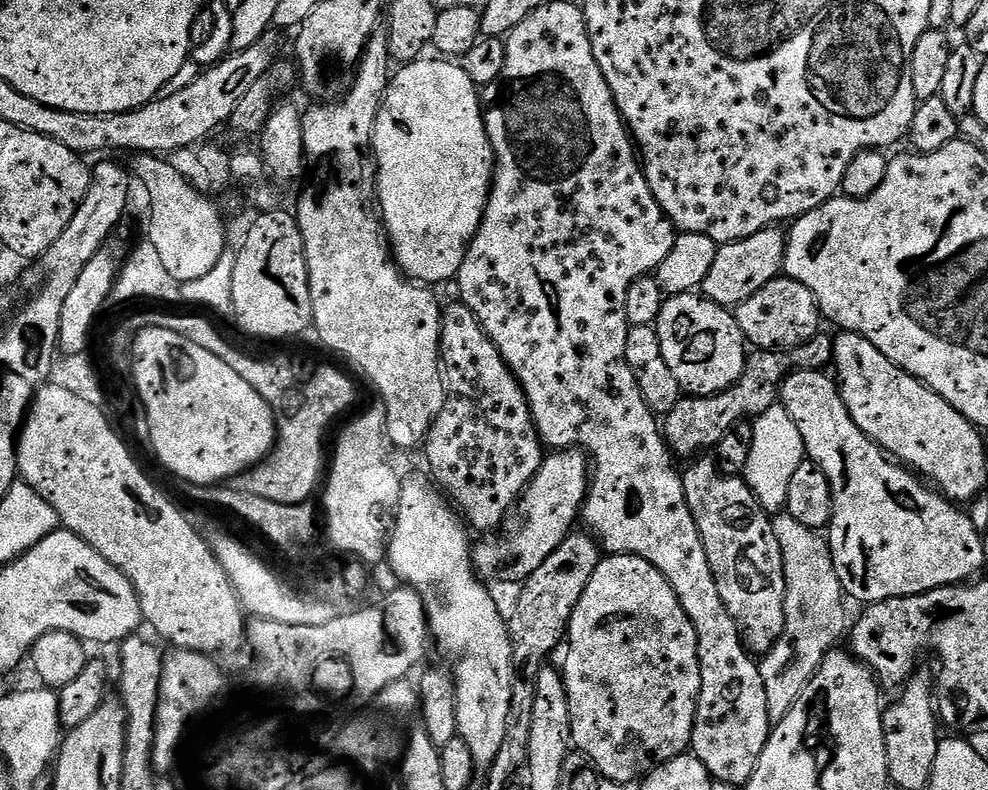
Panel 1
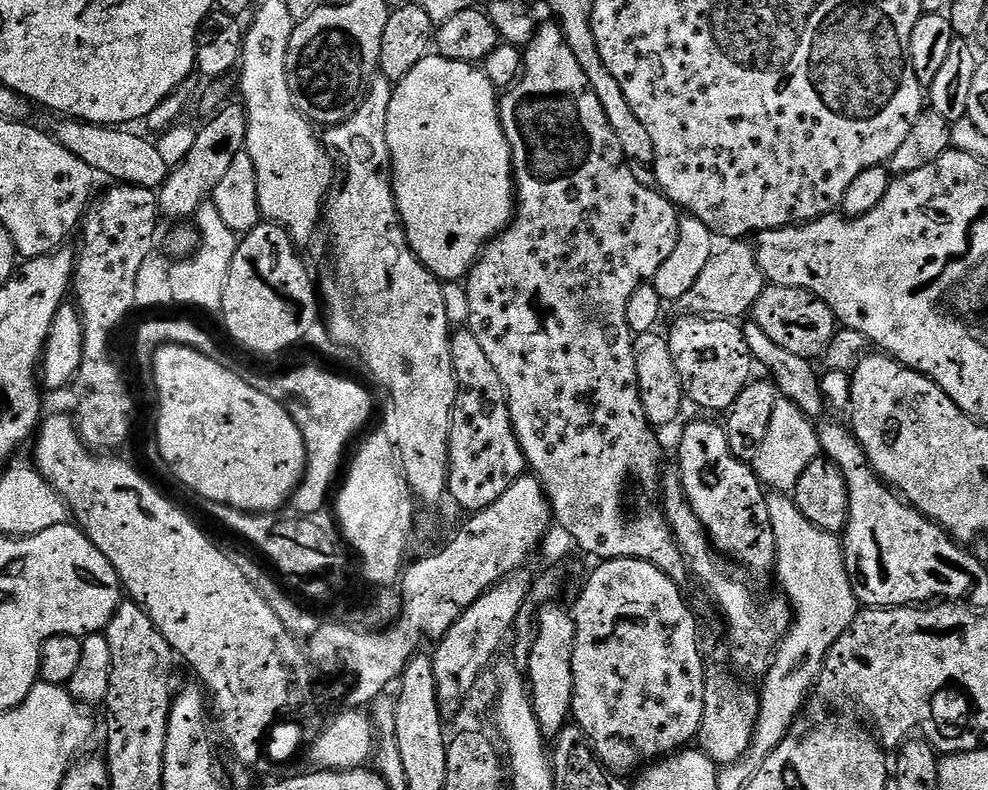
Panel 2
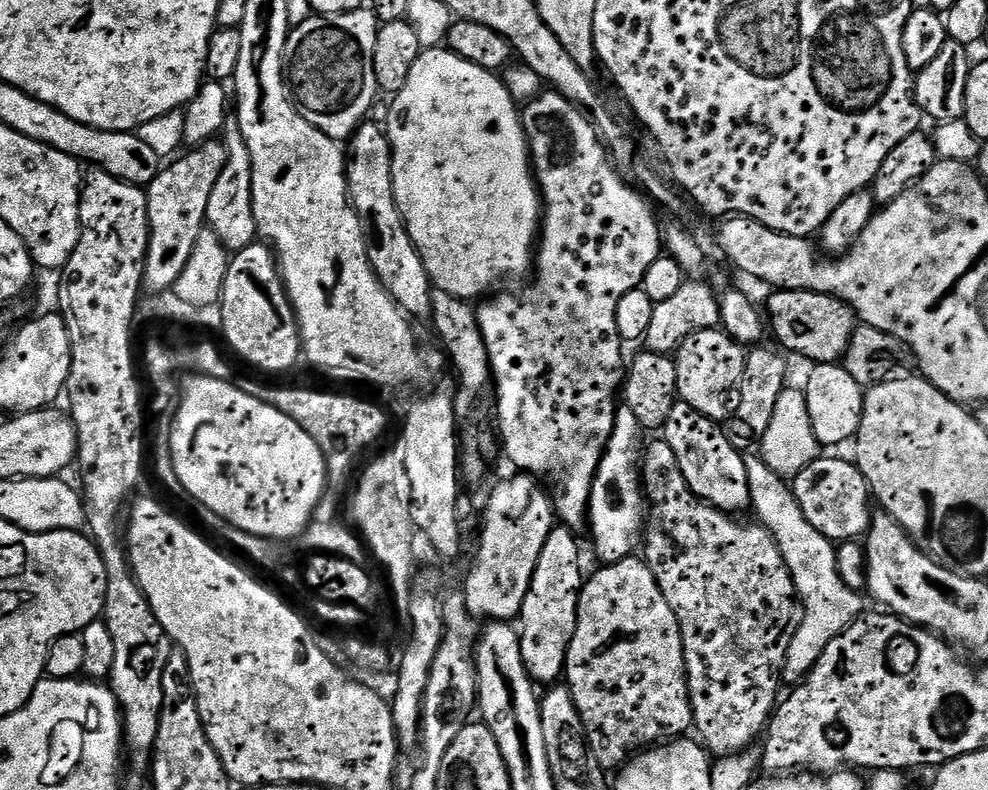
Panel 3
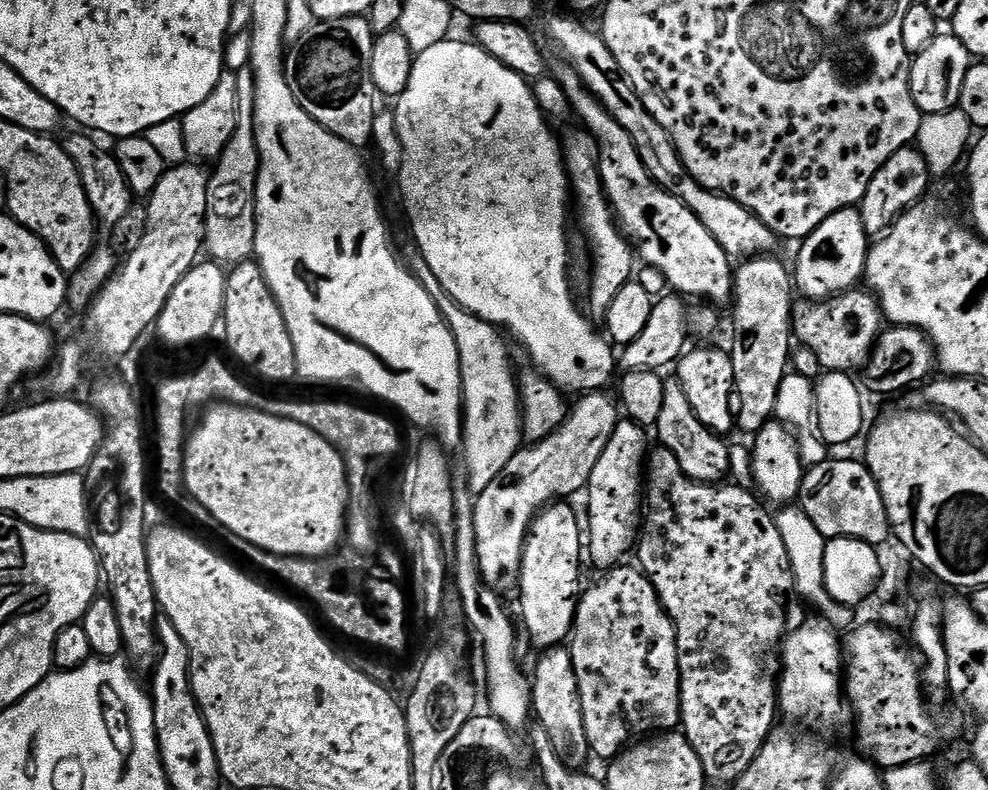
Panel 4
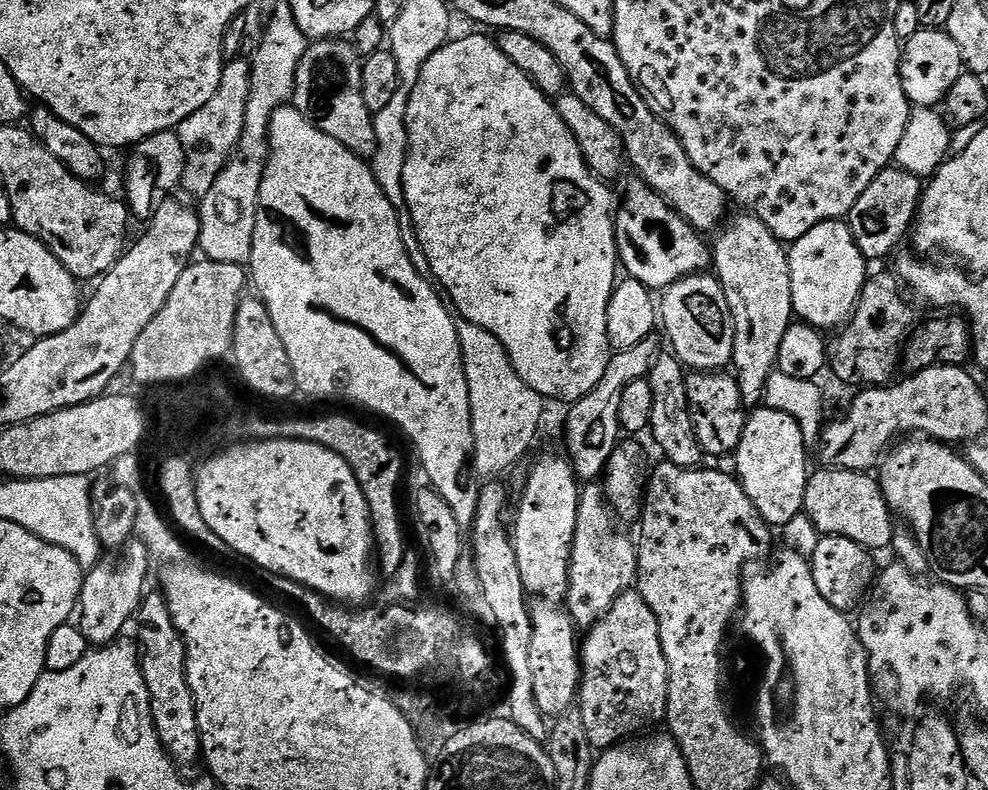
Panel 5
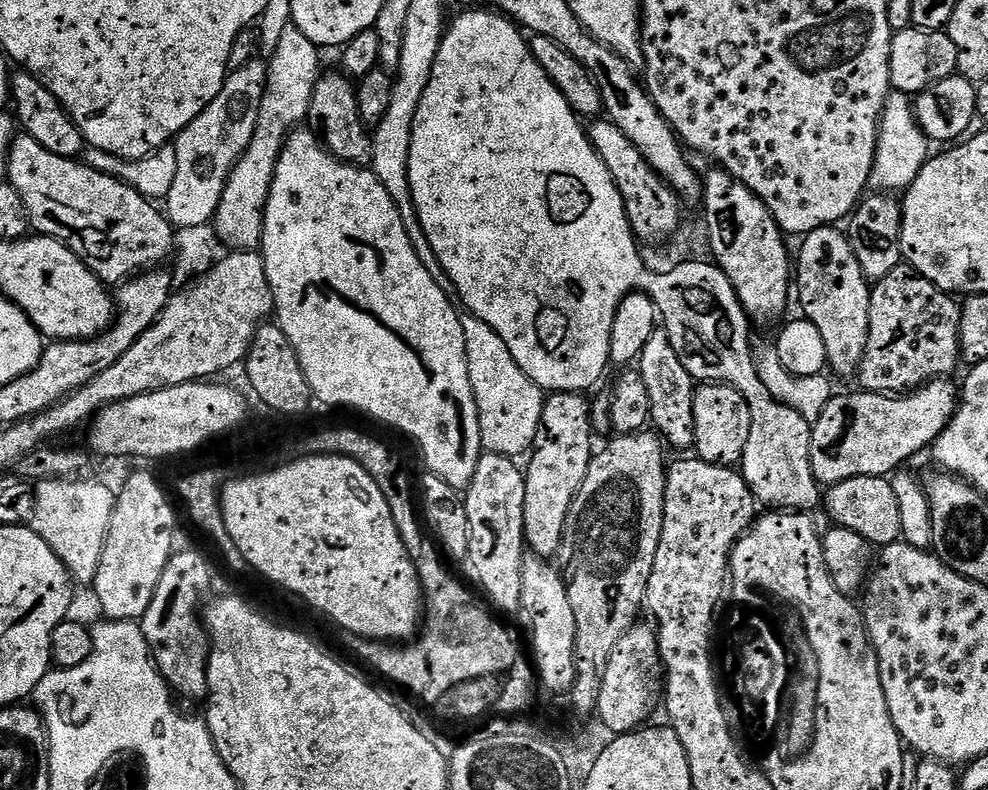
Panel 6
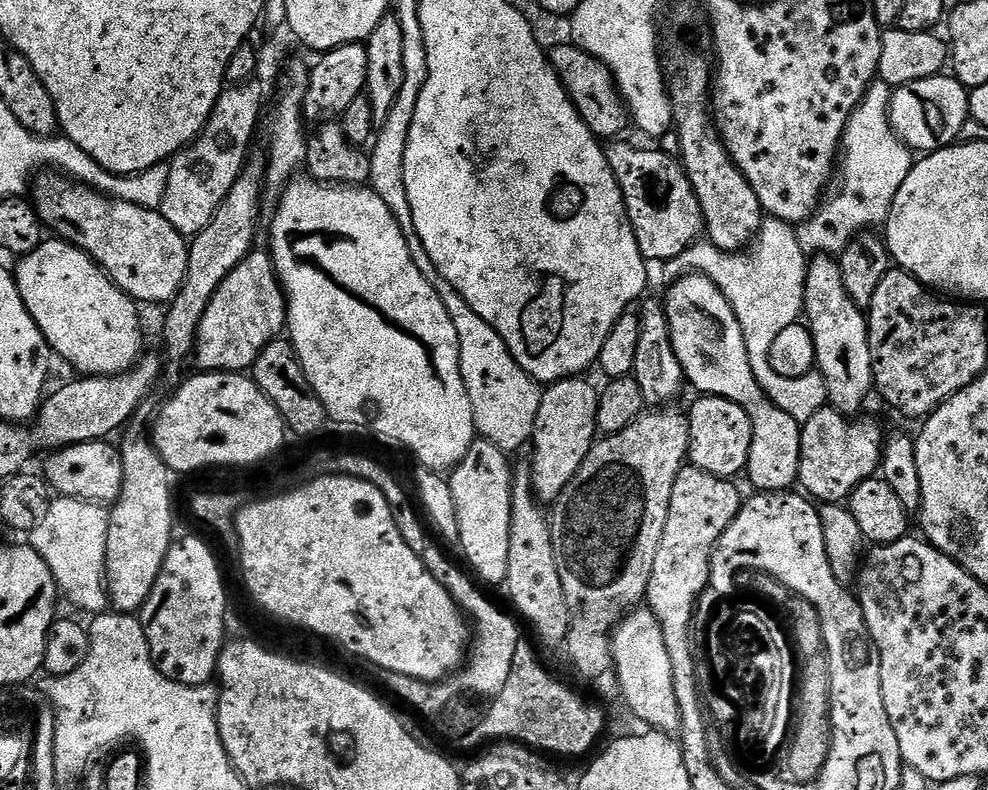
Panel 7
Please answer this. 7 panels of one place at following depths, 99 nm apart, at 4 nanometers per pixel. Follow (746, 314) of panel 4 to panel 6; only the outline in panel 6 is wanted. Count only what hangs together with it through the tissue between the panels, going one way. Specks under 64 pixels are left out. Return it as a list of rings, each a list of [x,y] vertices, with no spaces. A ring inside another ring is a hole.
[[[723,168],[713,169],[702,176],[702,215],[709,230],[707,251],[712,254],[716,267],[730,280],[730,286],[734,286],[736,297],[749,317],[753,321],[772,320],[787,310],[790,281],[794,276],[794,264],[791,259],[788,261],[788,250],[784,246],[785,233],[776,225],[766,205],[747,186]]]

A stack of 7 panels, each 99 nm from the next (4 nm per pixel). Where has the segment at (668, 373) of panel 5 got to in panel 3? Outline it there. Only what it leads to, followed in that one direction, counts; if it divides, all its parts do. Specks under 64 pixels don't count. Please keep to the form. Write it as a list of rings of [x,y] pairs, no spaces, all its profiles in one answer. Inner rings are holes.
[[[677,402],[662,429],[662,439],[674,450],[686,486],[698,498],[712,504],[719,512],[740,514],[751,505],[750,483],[747,478],[745,453],[731,444],[725,429],[717,421],[698,414],[689,404]]]

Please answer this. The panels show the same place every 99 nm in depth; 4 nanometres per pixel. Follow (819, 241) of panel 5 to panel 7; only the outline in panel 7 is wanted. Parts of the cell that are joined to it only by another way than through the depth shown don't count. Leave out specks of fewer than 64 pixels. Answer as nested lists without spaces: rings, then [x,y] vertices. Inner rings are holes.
[[[818,254],[809,261],[807,278],[805,278],[803,311],[809,332],[814,338],[816,368],[824,375],[824,381],[826,382],[828,404],[838,412],[845,414],[859,413],[856,411],[863,406],[864,399],[870,394],[873,395],[874,392],[867,315],[846,294],[845,287],[842,284],[840,265],[829,255]]]

